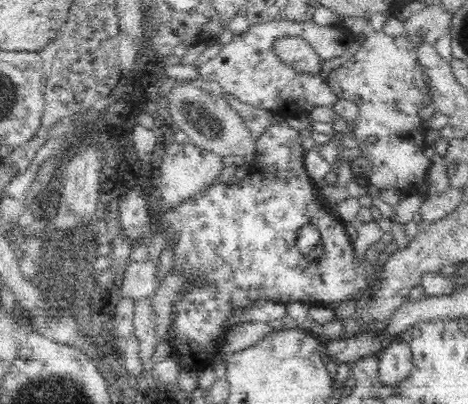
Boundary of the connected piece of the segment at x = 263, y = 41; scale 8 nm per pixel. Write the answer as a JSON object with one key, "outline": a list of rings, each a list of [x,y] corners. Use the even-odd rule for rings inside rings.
{"outline":[[[287,19],[272,20],[254,24],[243,35],[236,35],[231,43],[223,45],[219,53],[199,67],[199,76],[205,81],[219,83],[225,95],[232,94],[240,101],[271,110],[279,117],[288,118],[301,114],[309,114],[314,107],[334,105],[338,96],[332,92],[329,77],[320,73],[306,74],[286,66],[286,62],[276,56],[274,45],[276,40],[296,36],[312,46],[322,63],[332,61],[344,55],[344,29],[334,26],[322,27],[313,20],[292,21]]]}

